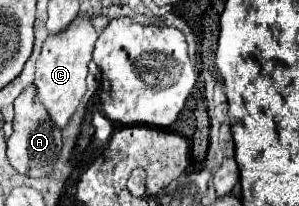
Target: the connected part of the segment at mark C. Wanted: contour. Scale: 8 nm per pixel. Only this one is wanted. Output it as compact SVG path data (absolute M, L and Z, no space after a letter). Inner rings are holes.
M76 18L62 34L48 36L36 64L36 80L34 86L38 90L38 98L42 106L48 110L50 120L64 128L70 122L70 116L76 112L84 92L86 92L86 76L88 76L88 62L92 60L94 44L96 44L96 30L90 18Z

